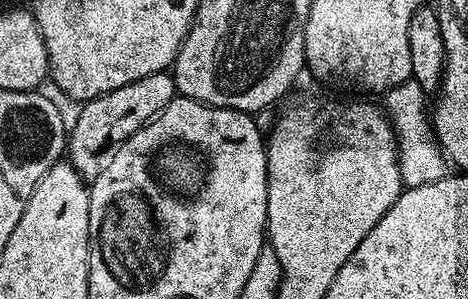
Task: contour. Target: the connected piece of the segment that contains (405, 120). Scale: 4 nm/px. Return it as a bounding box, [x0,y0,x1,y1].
[385,80,449,187]

